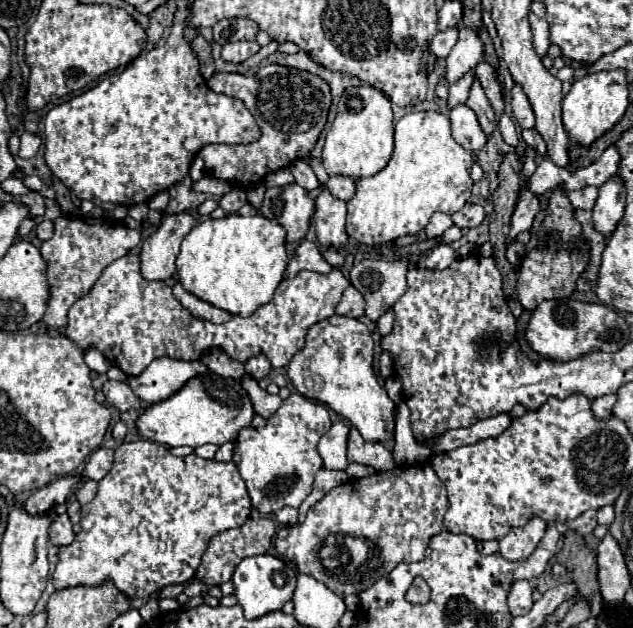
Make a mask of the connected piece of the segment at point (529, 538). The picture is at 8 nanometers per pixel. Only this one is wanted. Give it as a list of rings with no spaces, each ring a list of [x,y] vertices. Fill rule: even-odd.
[[[531,518],[525,526],[513,528],[505,538],[499,540],[499,554],[507,560],[525,560],[529,558],[539,540],[545,534],[547,524],[541,518]]]

